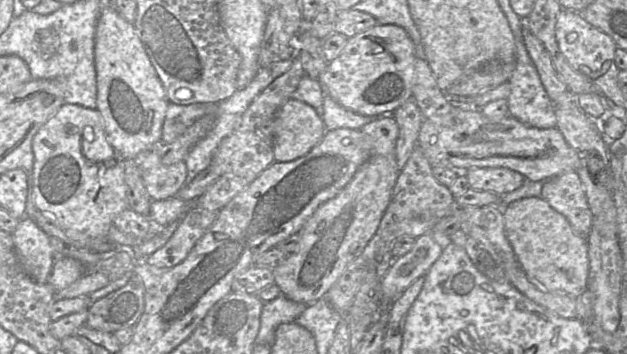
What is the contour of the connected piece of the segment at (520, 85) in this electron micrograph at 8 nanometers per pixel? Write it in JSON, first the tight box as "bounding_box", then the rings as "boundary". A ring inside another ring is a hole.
{"bounding_box":[507,37,557,128],"boundary":[[[523,37],[515,40],[517,57],[508,81],[511,86],[507,98],[510,115],[532,127],[554,128],[557,125],[554,103],[541,82]]]}

